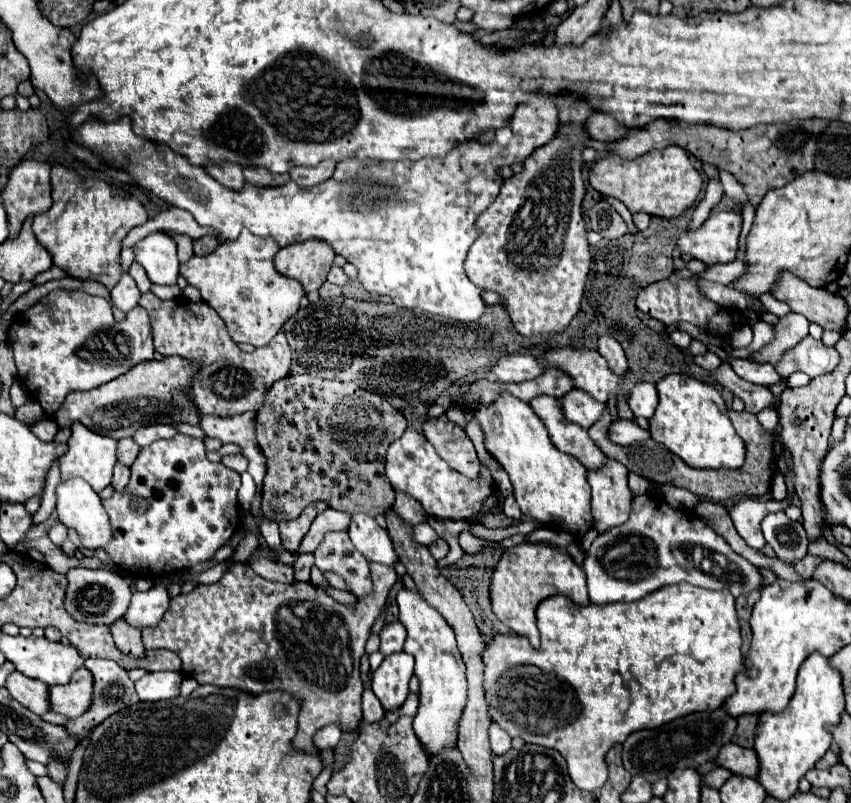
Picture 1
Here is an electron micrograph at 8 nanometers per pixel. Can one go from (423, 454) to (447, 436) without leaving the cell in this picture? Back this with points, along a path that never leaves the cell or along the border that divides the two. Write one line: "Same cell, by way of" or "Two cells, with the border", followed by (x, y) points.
Two cells, with the border (423, 434), (440, 454), (440, 457), (452, 469), (456, 469), (456, 471), (463, 473), (466, 477), (473, 480), (481, 478), (482, 465)

